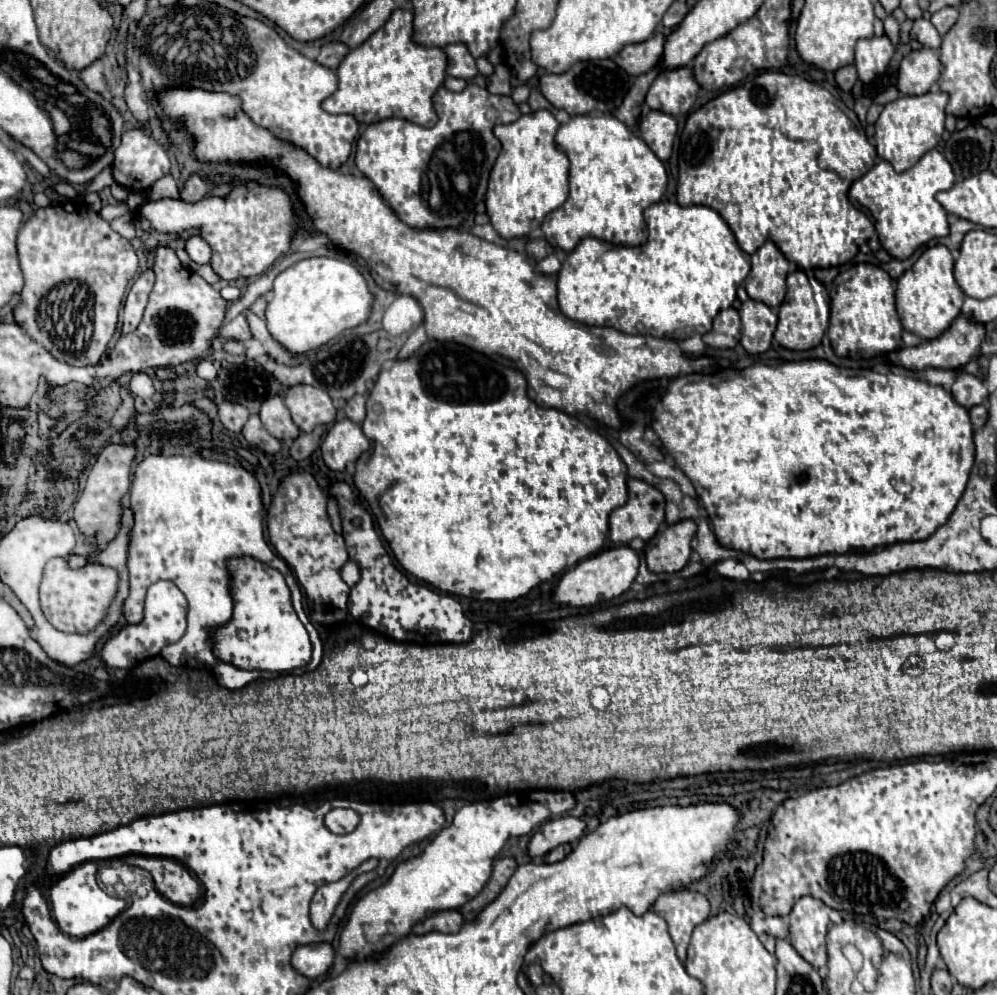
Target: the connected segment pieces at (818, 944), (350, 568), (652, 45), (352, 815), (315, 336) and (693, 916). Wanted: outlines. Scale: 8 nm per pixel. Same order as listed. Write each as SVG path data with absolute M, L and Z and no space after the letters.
M803 896L789 914L791 946L817 970L827 964L825 936L829 926L829 910L831 908L827 908L821 900Z
M349 560L343 568L341 568L341 578L343 578L343 582L347 584L347 586L355 586L357 582L359 582L359 578L361 578L361 570L359 570L359 564L357 562L353 562L353 560Z
M655 34L645 42L639 44L627 44L615 58L613 62L625 70L629 76L641 76L649 72L653 66L659 64L661 54L663 54L663 34Z
M333 808L327 816L325 816L325 826L333 832L333 834L349 834L355 830L355 826L359 824L359 814L351 808Z
M307 258L283 270L273 284L273 300L267 304L267 330L287 352L301 356L329 344L347 328L369 318L373 296L361 272L337 258Z
M679 890L661 894L653 904L653 910L667 920L677 956L681 962L685 962L693 928L709 918L709 900L695 890Z

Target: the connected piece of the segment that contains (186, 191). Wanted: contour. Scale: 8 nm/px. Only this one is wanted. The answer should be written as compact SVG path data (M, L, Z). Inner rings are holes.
M193 176L193 178L189 178L185 182L185 186L181 190L181 198L185 202L197 202L197 200L201 200L205 196L207 190L209 190L209 184L203 182L199 176Z

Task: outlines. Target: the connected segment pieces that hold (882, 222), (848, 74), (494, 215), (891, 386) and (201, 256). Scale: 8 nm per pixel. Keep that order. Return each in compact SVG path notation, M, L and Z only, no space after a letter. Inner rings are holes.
M937 150L927 152L913 168L895 172L887 160L877 162L865 176L861 176L849 190L849 200L867 208L873 218L881 246L897 260L909 258L919 246L933 238L949 234L947 212L935 200L935 194L949 190L955 182L951 164Z
M849 64L849 66L845 66L845 68L839 68L839 70L835 72L835 82L837 82L837 86L839 86L843 92L851 92L853 84L857 82L857 70L855 70L855 66Z
M537 110L521 116L513 124L501 124L495 128L495 136L501 142L501 152L489 176L485 206L489 222L505 240L527 236L531 230L541 226L549 212L557 210L567 200L569 160L555 146L553 138L557 128L559 124L549 110Z
M805 360L805 362L787 362L781 366L763 366L763 364L755 364L751 368L745 370L721 370L719 374L687 374L687 376L679 376L673 378L667 384L665 394L653 404L653 430L659 434L659 438L663 440L665 448L671 452L671 456L675 458L675 464L691 478L693 486L699 492L701 502L705 504L711 524L715 528L715 536L717 540L721 540L721 544L725 544L727 548L735 548L735 550L743 550L743 552L751 552L755 558L807 558L807 556L819 556L819 554L841 554L841 552L863 552L863 550L873 550L877 546L887 546L887 544L895 544L895 542L905 542L905 540L925 540L927 536L931 536L955 510L971 468L973 468L973 458L975 458L975 444L973 444L973 424L969 418L969 410L961 404L955 402L955 398L951 396L949 390L945 390L943 386L937 384L929 384L925 380L907 376L907 374L897 374L897 372L887 372L887 374L879 374L875 370L853 370L853 368L839 368L833 366L825 360Z
M201 236L189 238L187 244L185 244L185 250L187 250L189 258L191 258L195 264L209 264L209 260L211 260L209 246L205 244L205 240L203 240Z

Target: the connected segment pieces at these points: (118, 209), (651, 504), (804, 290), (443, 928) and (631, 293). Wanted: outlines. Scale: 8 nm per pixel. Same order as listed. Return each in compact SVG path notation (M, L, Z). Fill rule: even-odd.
M117 202L115 205L107 205L102 207L99 213L103 219L108 222L112 222L114 219L124 215L128 211L129 208L126 203Z
M629 478L629 500L609 516L609 538L629 544L633 538L651 540L665 522L665 496L645 480Z
M795 270L787 276L787 296L778 312L775 340L789 350L809 350L817 346L829 325L830 302L827 291L815 278L813 270L807 270L806 275L801 270Z
M445 910L445 912L437 912L429 918L425 918L423 922L419 922L413 932L415 934L425 934L425 932L457 932L463 926L463 916L459 910Z
M671 201L657 202L645 210L645 222L649 228L645 246L625 248L587 238L567 254L557 276L561 312L583 324L615 328L627 334L671 338L677 336L683 326L693 326L697 334L707 334L717 312L729 308L737 298L737 288L751 270L749 260L743 256L725 220L707 206L685 208Z

